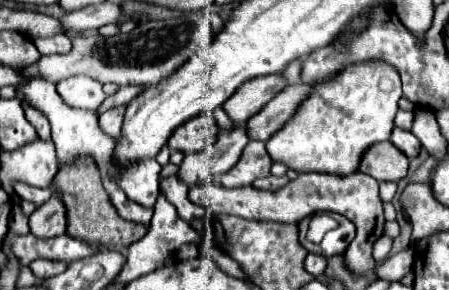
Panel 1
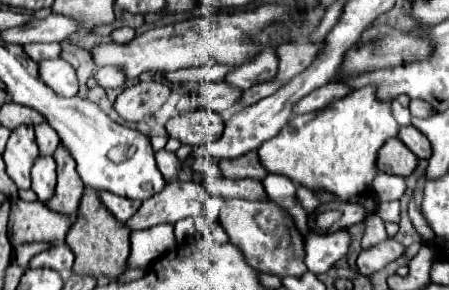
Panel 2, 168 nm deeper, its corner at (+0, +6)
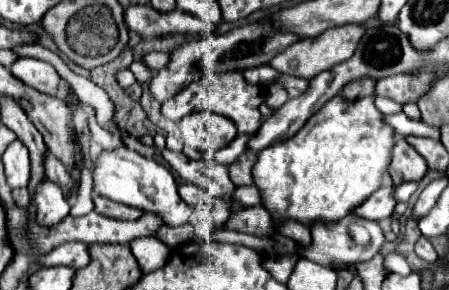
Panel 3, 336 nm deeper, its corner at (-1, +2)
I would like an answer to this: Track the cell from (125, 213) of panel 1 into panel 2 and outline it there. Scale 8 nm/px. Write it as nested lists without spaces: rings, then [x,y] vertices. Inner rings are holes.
[[[101,190],[99,192],[101,196],[101,202],[107,206],[107,210],[121,222],[127,222],[141,206],[139,200],[131,200],[131,198],[123,198],[123,196],[117,196],[117,194],[111,194],[107,190]]]

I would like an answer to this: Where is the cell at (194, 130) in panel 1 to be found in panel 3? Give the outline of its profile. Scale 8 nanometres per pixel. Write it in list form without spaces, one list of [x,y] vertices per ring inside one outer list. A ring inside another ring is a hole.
[[[196,112],[186,116],[180,124],[184,144],[214,156],[220,148],[228,146],[236,138],[236,126],[214,112]]]

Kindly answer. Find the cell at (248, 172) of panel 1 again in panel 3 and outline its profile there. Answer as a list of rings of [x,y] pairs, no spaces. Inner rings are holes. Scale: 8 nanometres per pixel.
[[[246,150],[234,164],[228,166],[230,170],[230,180],[234,186],[250,186],[252,184],[252,166],[256,162],[256,154]]]

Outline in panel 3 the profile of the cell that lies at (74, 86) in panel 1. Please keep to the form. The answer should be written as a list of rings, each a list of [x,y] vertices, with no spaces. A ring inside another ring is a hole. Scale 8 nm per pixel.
[[[18,58],[10,66],[10,72],[24,84],[36,88],[38,92],[50,94],[50,96],[56,94],[56,88],[60,84],[58,72],[48,62],[42,62],[36,58]]]

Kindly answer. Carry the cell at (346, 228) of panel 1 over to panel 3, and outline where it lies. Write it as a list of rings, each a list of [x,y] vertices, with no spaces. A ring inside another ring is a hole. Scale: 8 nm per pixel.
[[[382,186],[362,206],[358,206],[354,214],[360,214],[362,218],[368,220],[384,220],[394,214],[396,204],[398,200],[394,198],[394,186]]]

